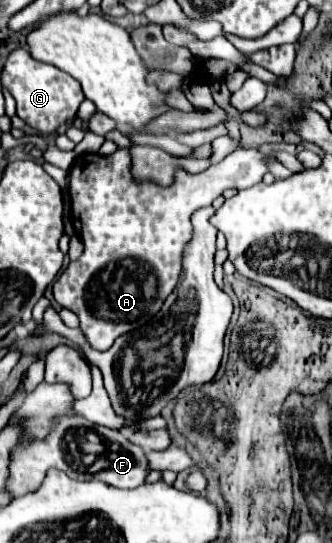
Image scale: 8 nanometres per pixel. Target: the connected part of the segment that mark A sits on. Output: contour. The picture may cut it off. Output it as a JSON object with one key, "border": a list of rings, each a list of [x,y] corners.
{"border":[[[118,148],[114,154],[110,156],[100,156],[100,154],[80,154],[76,156],[74,160],[74,166],[70,168],[70,184],[68,184],[68,194],[70,194],[70,202],[72,202],[72,222],[74,222],[74,230],[78,234],[78,238],[82,240],[84,244],[84,252],[82,256],[76,260],[76,262],[70,262],[68,268],[60,274],[60,278],[54,282],[54,298],[60,306],[72,310],[78,320],[80,320],[80,330],[82,334],[86,336],[88,344],[94,348],[94,350],[108,350],[114,340],[118,336],[122,336],[124,332],[132,332],[136,328],[140,328],[140,324],[146,324],[152,316],[156,316],[156,312],[160,312],[164,300],[170,296],[170,292],[176,288],[176,282],[178,282],[178,274],[180,274],[180,268],[182,268],[182,250],[186,246],[186,242],[190,240],[192,236],[192,226],[190,226],[190,216],[196,208],[202,208],[202,206],[208,206],[212,204],[214,198],[218,198],[226,188],[250,188],[254,184],[258,184],[262,180],[262,176],[268,172],[266,168],[266,160],[272,160],[270,156],[262,156],[256,148],[240,148],[236,152],[232,152],[230,156],[226,156],[222,162],[210,166],[206,172],[200,172],[200,174],[190,174],[186,172],[184,168],[176,168],[176,174],[174,174],[174,182],[170,186],[162,186],[162,184],[156,184],[156,182],[150,182],[150,180],[136,180],[132,176],[132,158],[130,158],[130,150],[128,148]]]}

